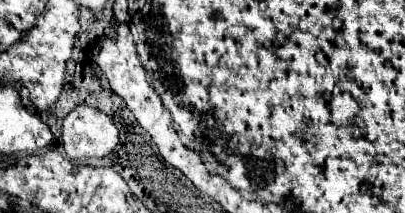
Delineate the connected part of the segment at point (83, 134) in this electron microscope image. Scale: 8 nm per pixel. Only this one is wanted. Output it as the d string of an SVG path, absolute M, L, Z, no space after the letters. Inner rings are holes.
M75 107L63 119L63 147L69 159L105 157L119 143L119 131L111 117L95 107Z

